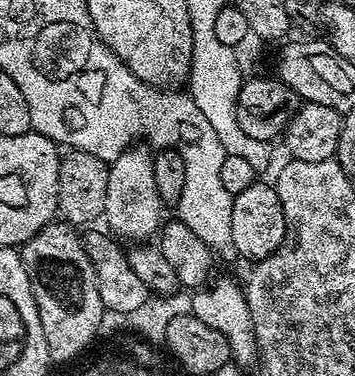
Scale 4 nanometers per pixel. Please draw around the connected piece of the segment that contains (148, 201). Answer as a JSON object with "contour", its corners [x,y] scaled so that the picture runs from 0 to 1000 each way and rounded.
{"contour":[[[369,391],[352,402],[338,418],[318,426],[301,455],[304,487],[296,495],[296,524],[293,524],[293,556],[290,556],[290,596],[301,596],[307,606],[301,612],[321,622],[344,630],[355,641],[372,641],[369,646],[400,646],[411,636],[434,622],[442,622],[448,612],[451,588],[451,559],[456,559],[454,535],[445,527],[439,492],[434,487],[431,465],[431,420],[425,410],[417,410],[386,391]]]}

